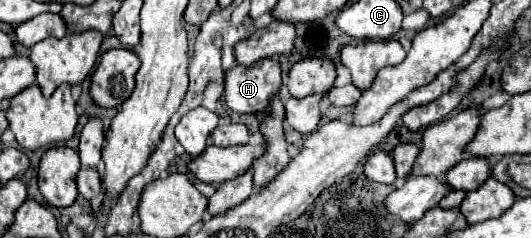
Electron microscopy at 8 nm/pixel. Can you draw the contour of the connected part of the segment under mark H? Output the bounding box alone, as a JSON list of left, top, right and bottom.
[226,58,280,112]

